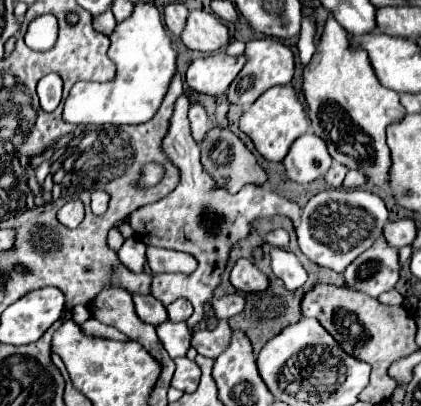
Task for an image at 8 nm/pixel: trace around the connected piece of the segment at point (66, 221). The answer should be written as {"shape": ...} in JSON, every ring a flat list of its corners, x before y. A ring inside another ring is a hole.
{"shape":[[63,205,59,209,59,221,65,225,65,227,77,227,79,221,83,219,83,205]]}

